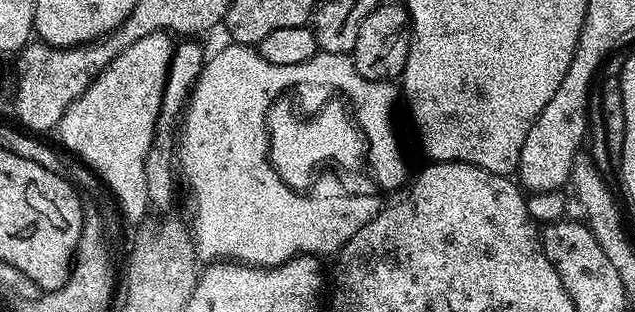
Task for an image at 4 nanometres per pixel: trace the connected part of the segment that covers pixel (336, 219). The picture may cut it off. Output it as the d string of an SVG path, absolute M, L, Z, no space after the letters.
M227 44L224 50L206 59L186 104L181 118L181 133L177 138L177 166L180 171L183 169L183 178L191 189L189 229L195 239L195 253L204 263L230 260L244 262L247 266L280 266L301 254L335 256L342 250L344 242L361 232L361 228L379 214L375 202L363 202L363 198L359 198L359 202L339 202L339 206L335 206L335 202L303 202L303 198L287 194L287 190L275 182L275 174L267 170L267 162L263 162L263 133L269 129L269 115L276 105L271 94L275 94L275 90L283 90L287 82L295 82L295 78L327 78L327 82L339 82L339 86L355 98L355 106L363 106L363 122L371 122L367 130L371 130L371 146L375 146L378 157L375 170L379 170L379 178L383 178L383 182L395 191L408 181L407 162L403 159L403 150L395 135L395 122L391 119L395 114L395 98L397 102L397 90L391 82L365 80L345 54L317 52L301 64L269 64L269 60L259 55L258 49Z

